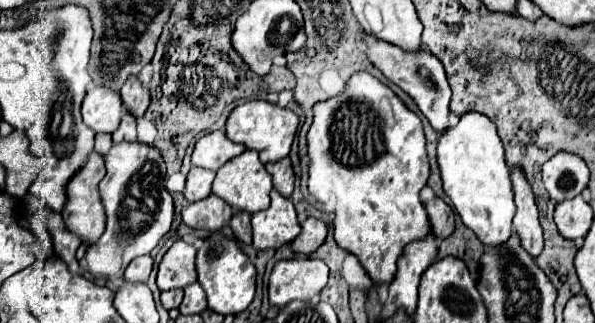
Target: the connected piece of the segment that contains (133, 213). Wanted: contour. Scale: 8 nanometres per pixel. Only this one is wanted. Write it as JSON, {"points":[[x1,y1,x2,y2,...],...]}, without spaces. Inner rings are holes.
{"points":[[119,142,105,156,107,176,101,192,107,212,107,230,87,248,83,256,85,268,93,278,121,278,127,264,141,254,149,254,157,242,169,232,173,222,173,200,165,190,165,160,153,144]]}

